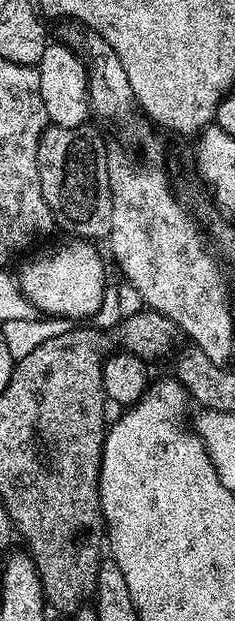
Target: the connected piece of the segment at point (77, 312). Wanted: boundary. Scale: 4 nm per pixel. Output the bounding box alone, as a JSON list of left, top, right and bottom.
[18,238,108,321]

